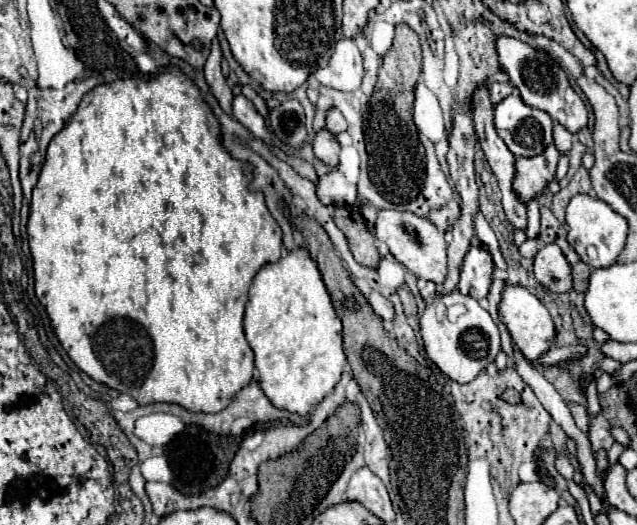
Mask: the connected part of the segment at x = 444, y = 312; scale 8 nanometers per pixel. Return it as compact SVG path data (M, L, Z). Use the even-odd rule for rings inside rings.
M453 291L449 295L435 295L435 301L427 305L421 315L421 337L425 343L427 357L453 381L469 383L475 379L489 363L495 361L501 351L499 329L491 315L469 295Z

